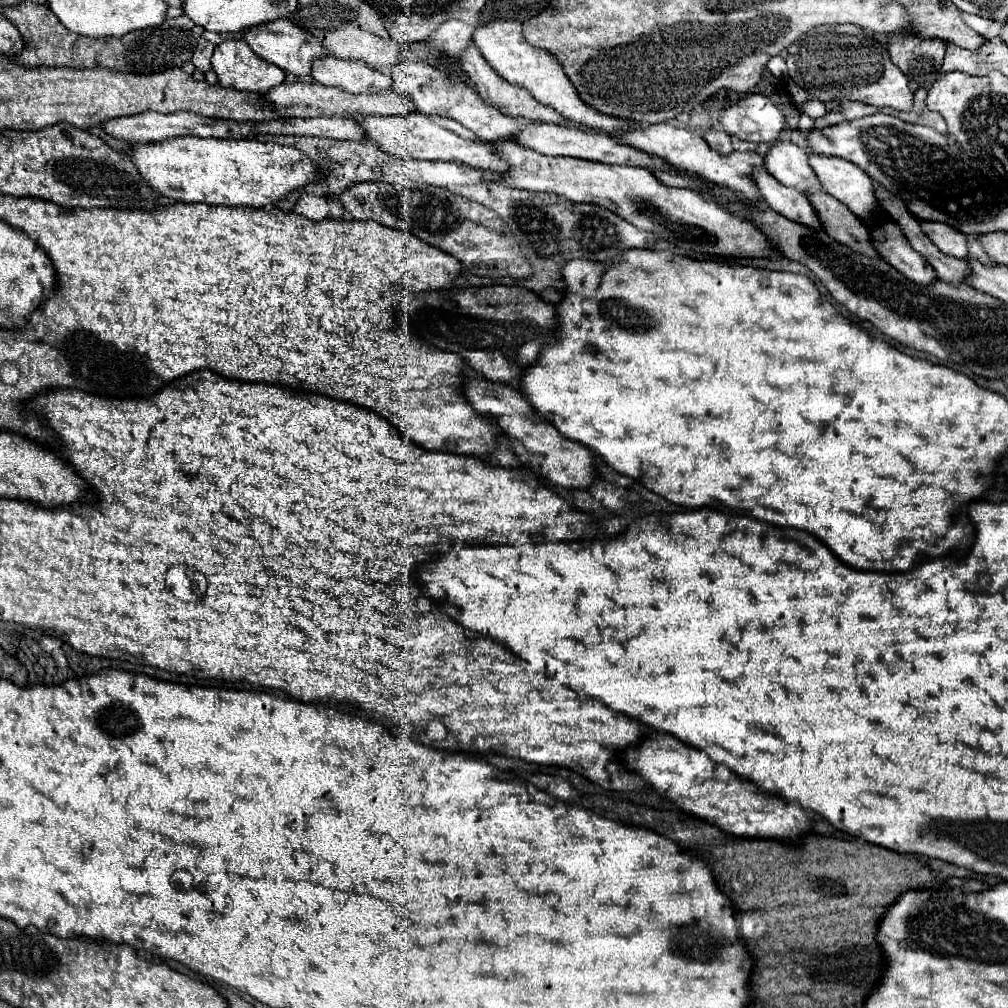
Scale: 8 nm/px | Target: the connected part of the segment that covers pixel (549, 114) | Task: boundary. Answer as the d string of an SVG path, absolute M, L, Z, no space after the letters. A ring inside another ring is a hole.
M470 46L464 54L462 54L462 58L460 58L460 64L462 64L462 70L470 76L470 80L476 84L476 92L488 102L488 104L494 104L500 112L506 112L506 114L510 114L510 116L528 116L528 118L532 118L532 120L540 120L540 122L566 122L558 112L554 112L552 108L546 108L546 106L542 106L542 104L538 104L526 90L522 90L522 88L518 88L518 86L512 86L512 84L508 84L506 80L502 80L488 64L486 64L486 60L482 58L482 54L474 48L474 46Z

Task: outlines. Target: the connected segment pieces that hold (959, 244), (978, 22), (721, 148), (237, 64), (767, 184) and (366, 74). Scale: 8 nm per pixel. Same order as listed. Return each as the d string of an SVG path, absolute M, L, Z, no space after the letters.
M920 222L922 230L926 232L926 236L930 236L930 240L934 240L934 244L948 256L964 260L968 256L968 240L966 234L954 230L948 224L942 222Z
M962 14L962 20L966 22L966 26L970 26L974 32L978 32L980 36L986 36L986 30L988 30L988 26L990 26L990 20L986 20L986 18L980 18L980 16L976 16L976 14Z
M712 128L710 132L704 134L704 140L710 144L710 148L718 150L720 154L730 154L732 152L732 142L730 142L730 136L722 130L716 130Z
M226 40L216 46L212 70L218 74L220 86L246 92L266 92L284 82L284 72L258 58L244 40Z
M754 172L754 182L758 184L766 204L774 212L778 212L798 224L804 224L808 228L824 230L822 224L818 224L820 218L816 216L814 208L808 204L806 196L794 192L794 188L786 188L784 184L778 184L778 180L774 180L774 176L770 176L768 172Z
M334 56L316 60L312 78L326 86L338 86L350 94L376 94L380 90L392 90L390 76L368 68L366 64Z

